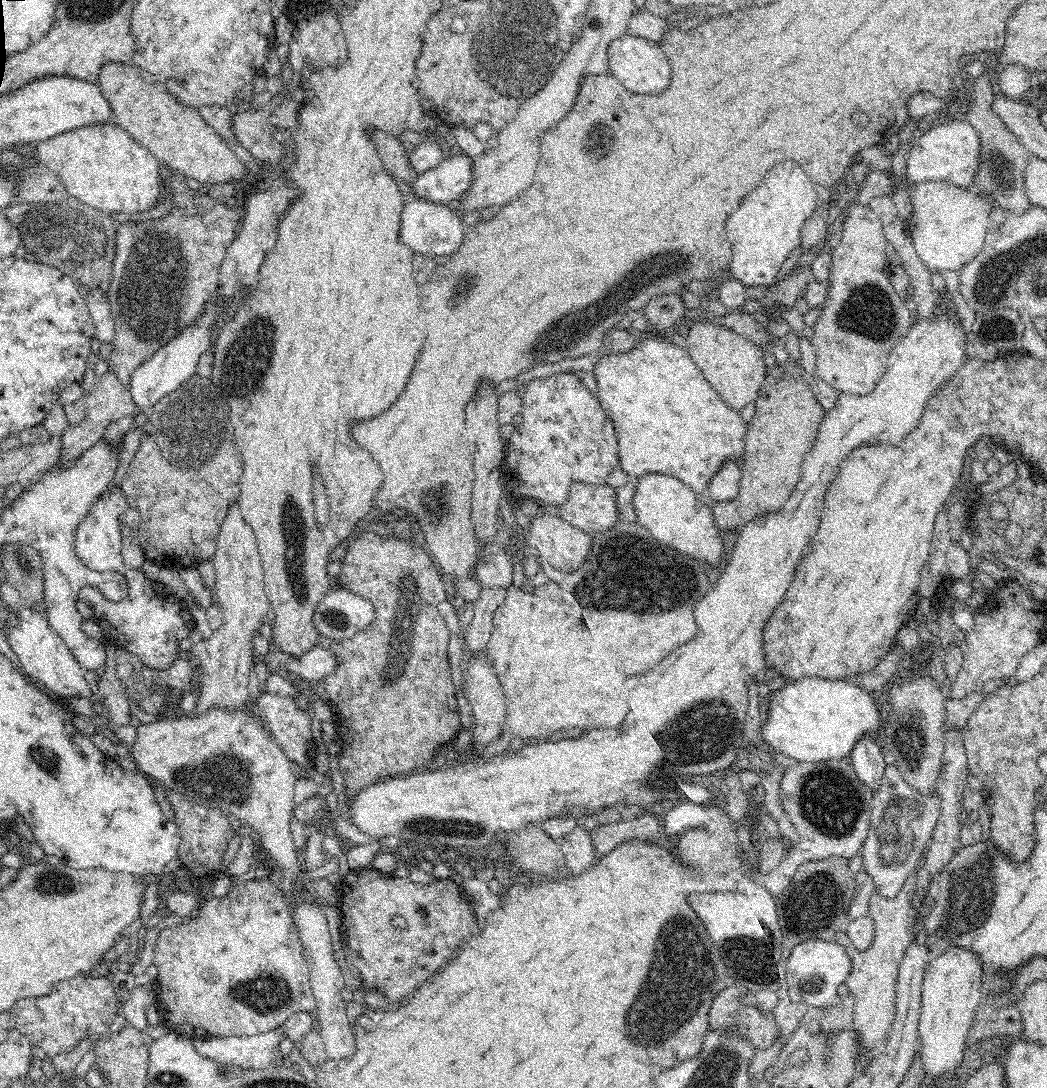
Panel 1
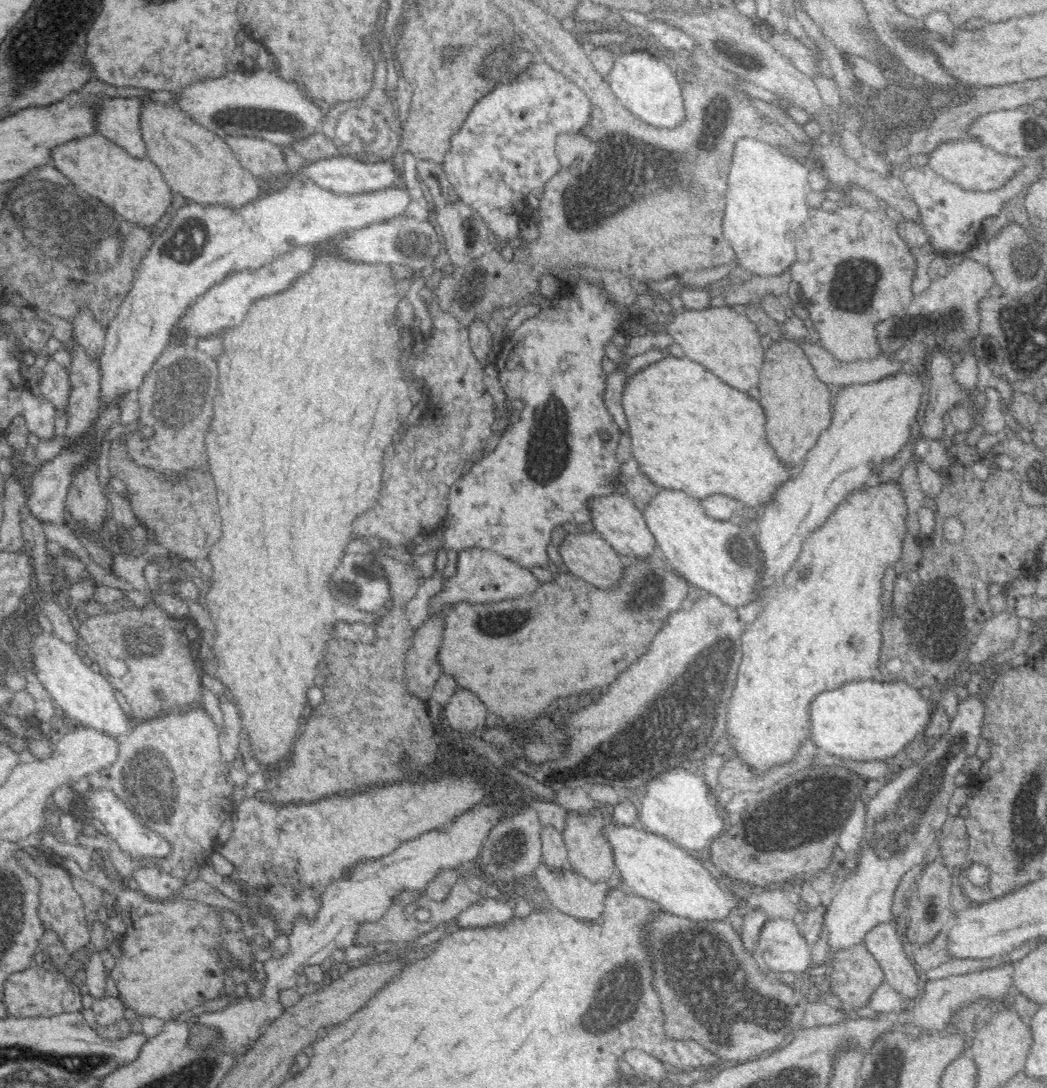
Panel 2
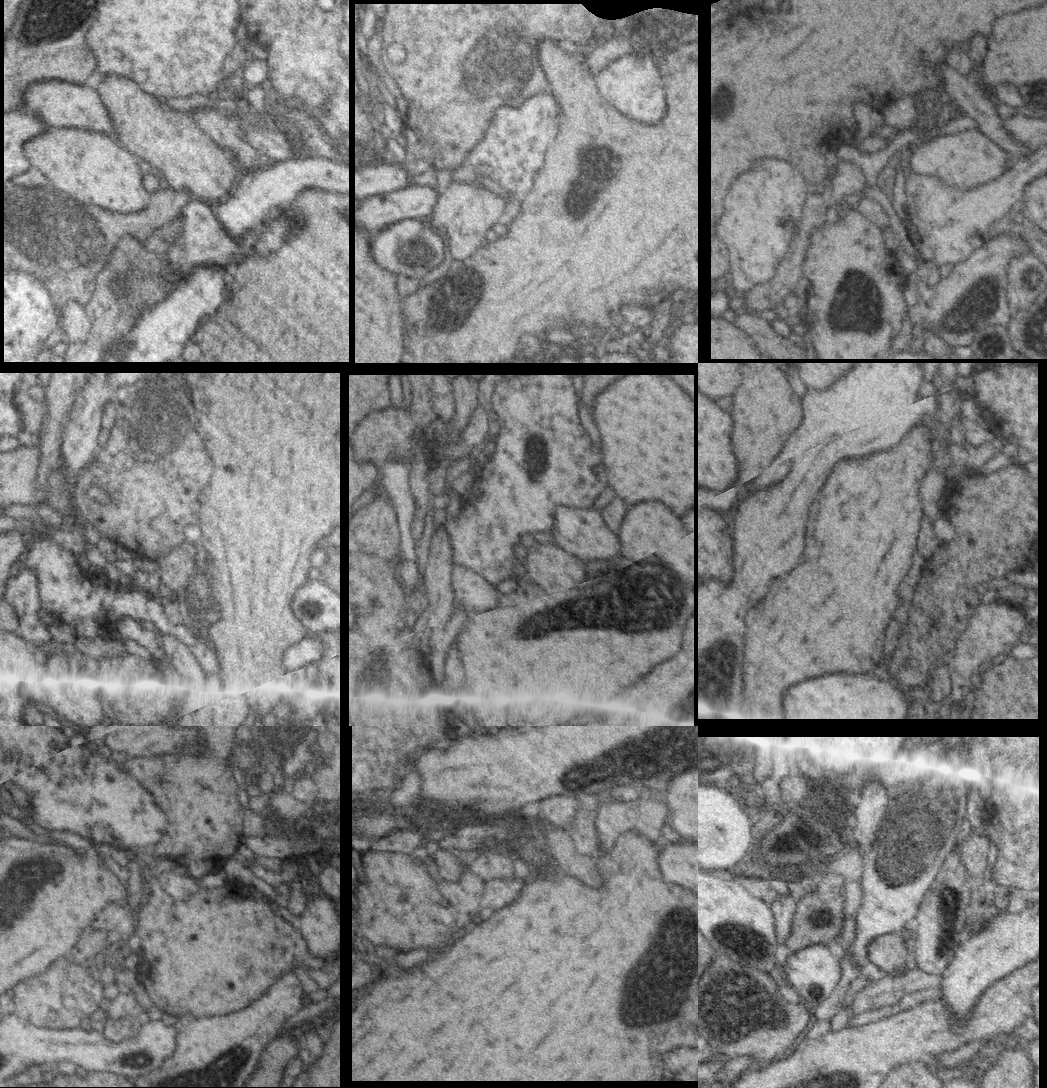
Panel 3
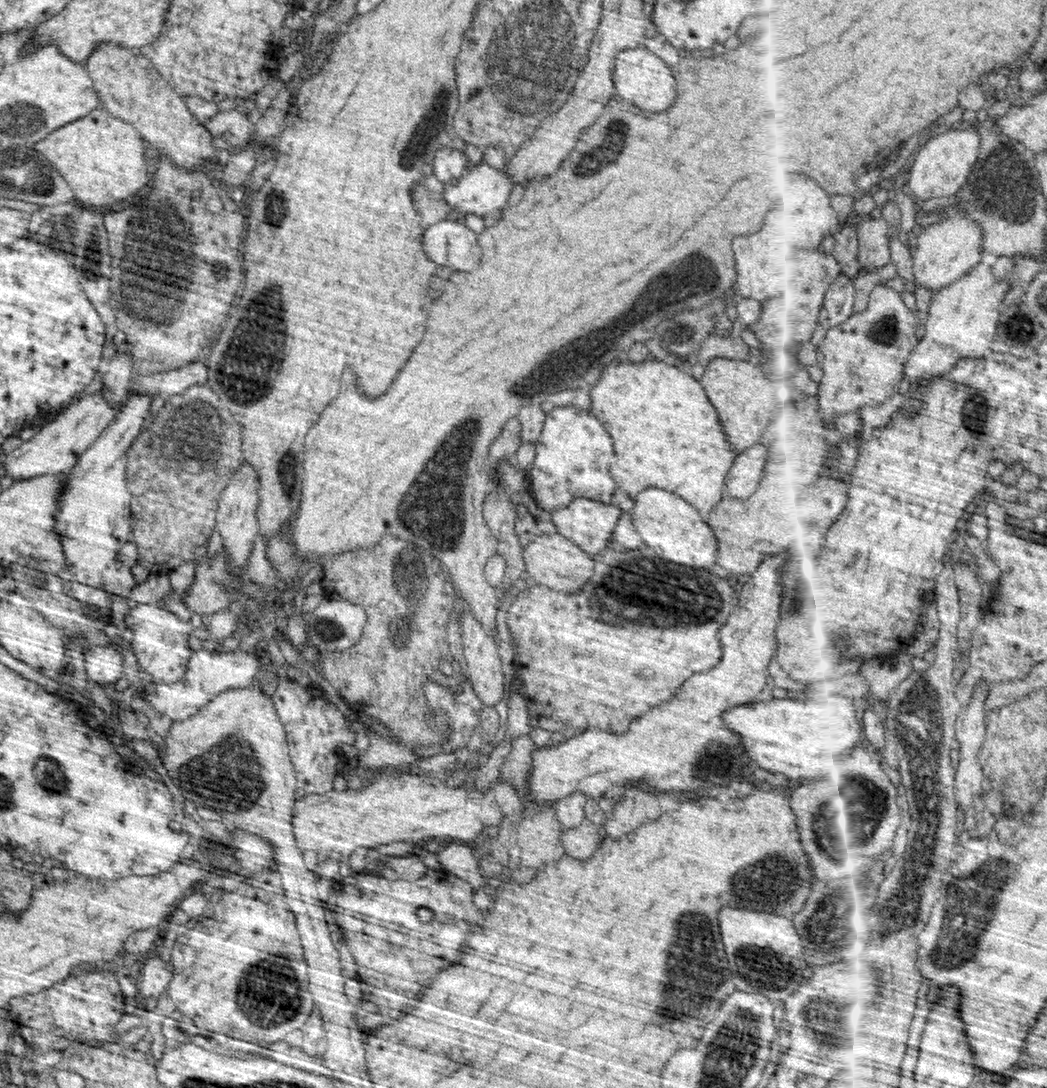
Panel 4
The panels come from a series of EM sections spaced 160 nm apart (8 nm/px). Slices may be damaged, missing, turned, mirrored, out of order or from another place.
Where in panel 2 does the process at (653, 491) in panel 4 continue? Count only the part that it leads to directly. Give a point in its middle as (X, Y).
(720, 558)

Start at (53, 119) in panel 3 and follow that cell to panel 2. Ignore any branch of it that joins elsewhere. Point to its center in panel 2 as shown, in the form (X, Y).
(118, 119)

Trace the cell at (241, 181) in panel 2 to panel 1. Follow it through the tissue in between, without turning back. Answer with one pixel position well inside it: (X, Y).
(176, 133)

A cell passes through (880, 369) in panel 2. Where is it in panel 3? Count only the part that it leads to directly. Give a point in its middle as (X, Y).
(779, 348)

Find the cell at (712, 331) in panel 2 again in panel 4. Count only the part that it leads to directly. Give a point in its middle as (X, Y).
(743, 396)

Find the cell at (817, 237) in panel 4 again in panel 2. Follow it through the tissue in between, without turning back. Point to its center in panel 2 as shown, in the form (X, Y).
(769, 192)

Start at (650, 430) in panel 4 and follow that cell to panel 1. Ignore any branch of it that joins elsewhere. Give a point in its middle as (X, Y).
(667, 419)

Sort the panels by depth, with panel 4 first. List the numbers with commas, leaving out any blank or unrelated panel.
4, 1, 3, 2

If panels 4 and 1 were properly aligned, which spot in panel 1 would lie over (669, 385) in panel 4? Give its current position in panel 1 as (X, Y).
(662, 367)

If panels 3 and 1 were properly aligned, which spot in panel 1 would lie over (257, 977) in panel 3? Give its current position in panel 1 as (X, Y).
(255, 991)

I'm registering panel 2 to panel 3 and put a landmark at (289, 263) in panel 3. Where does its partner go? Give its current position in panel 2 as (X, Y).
(304, 261)

